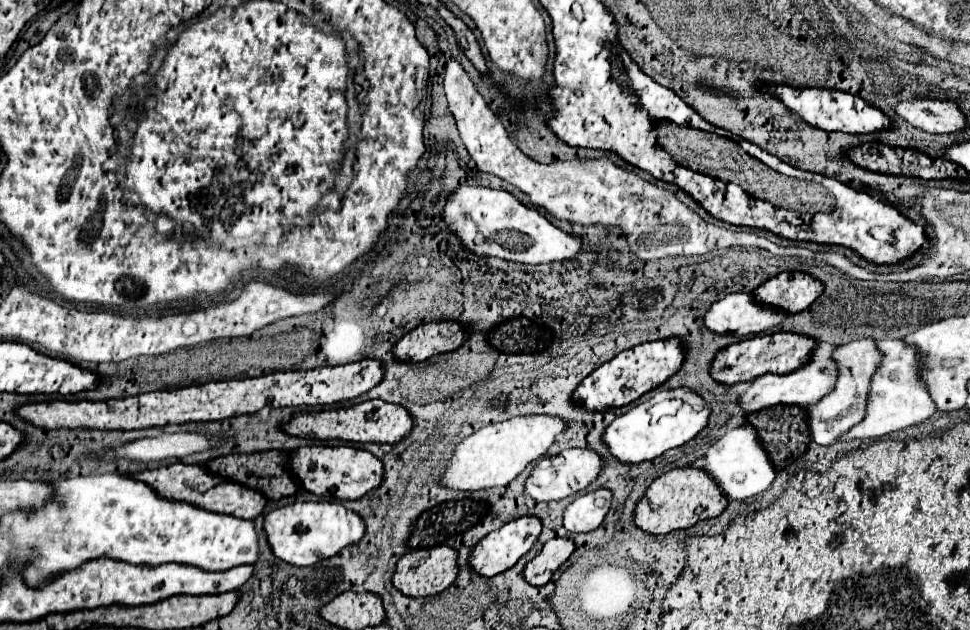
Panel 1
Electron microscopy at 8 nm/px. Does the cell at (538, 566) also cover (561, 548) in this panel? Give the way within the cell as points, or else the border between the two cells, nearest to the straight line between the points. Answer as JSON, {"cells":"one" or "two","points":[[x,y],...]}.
{"cells":"one","points":[[548,554]]}

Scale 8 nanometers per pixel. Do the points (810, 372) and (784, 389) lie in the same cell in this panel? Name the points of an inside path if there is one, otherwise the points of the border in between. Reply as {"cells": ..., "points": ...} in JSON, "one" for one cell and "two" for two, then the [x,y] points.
{"cells":"one","points":[[797,378]]}

